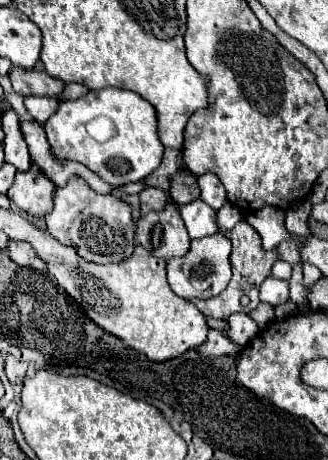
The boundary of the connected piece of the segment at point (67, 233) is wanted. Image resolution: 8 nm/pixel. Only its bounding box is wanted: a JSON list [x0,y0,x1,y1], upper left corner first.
[46,176,136,264]

